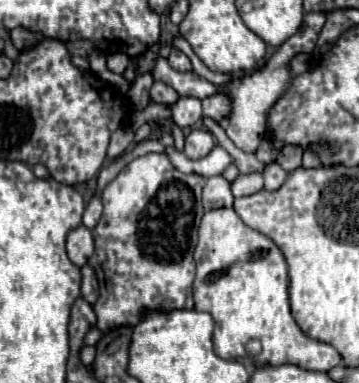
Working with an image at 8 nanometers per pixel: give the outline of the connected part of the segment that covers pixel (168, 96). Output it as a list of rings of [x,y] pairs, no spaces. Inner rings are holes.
[[[154,81],[152,89],[150,89],[150,97],[152,97],[152,101],[166,103],[166,105],[174,105],[180,99],[180,95],[162,81]]]

